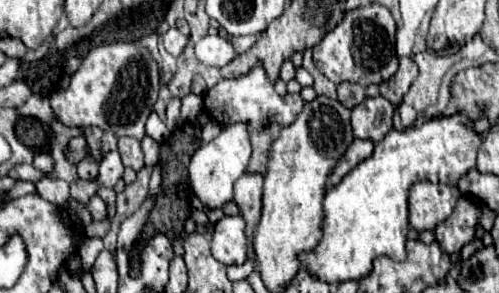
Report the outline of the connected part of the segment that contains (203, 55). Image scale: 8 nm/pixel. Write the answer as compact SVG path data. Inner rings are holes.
M207 35L197 43L195 55L205 65L225 67L237 57L237 51L229 39L219 37L219 35Z

